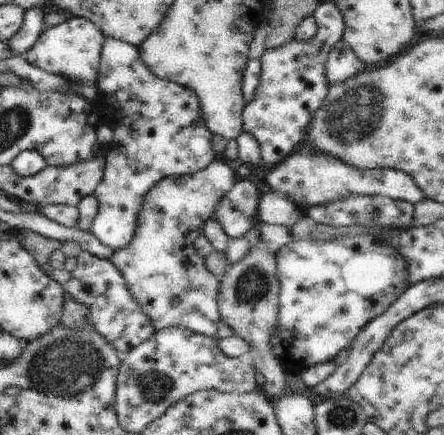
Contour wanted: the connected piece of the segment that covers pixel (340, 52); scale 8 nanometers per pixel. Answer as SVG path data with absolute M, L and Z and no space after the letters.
M342 39L334 44L328 56L325 65L326 79L328 79L328 85L344 83L346 79L350 79L353 75L358 75L366 69L368 67L356 57L352 48L348 47Z

